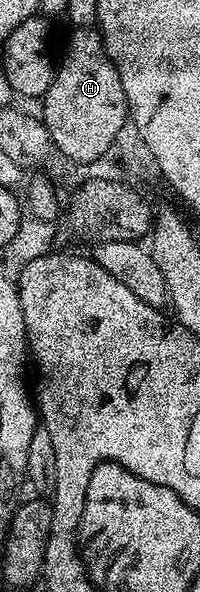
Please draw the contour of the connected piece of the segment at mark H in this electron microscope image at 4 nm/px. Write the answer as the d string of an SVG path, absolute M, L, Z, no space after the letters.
M75 27L70 31L71 38L67 50L62 50L58 58L53 83L49 83L49 91L41 98L41 120L68 162L87 165L113 149L118 132L129 119L129 110L121 75L105 51L98 28Z

